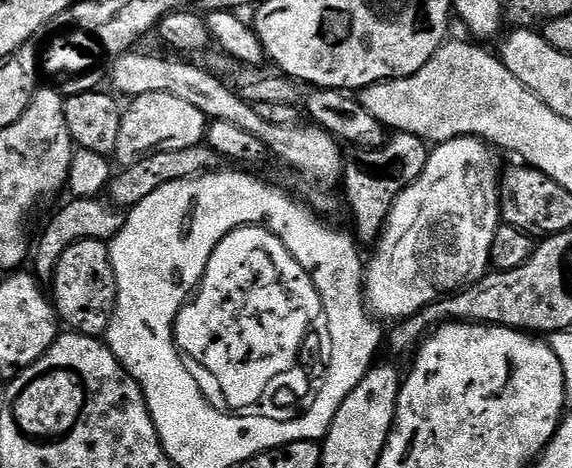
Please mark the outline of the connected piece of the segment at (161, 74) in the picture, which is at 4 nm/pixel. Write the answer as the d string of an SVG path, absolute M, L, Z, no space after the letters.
M126 53L112 60L113 68L107 71L107 79L113 82L112 90L118 96L136 97L147 93L171 93L171 97L180 97L195 105L205 115L206 120L231 121L238 129L251 133L251 137L259 137L263 141L266 152L278 155L289 167L294 167L301 175L306 175L313 185L340 184L343 179L343 151L336 139L328 135L322 127L308 125L281 126L275 125L264 114L261 115L256 106L238 97L235 91L228 87L228 82L222 81L212 73L204 70L196 71L193 67L184 67L181 63L172 63L169 59L160 59L157 55L137 55Z

